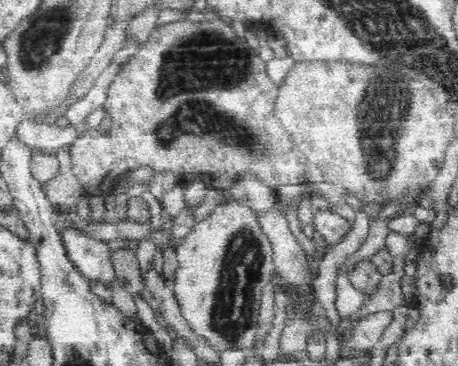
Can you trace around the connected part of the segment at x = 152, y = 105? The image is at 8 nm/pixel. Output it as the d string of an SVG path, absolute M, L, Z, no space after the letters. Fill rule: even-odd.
M222 20L174 21L156 26L108 85L104 109L112 118L108 133L94 137L82 135L71 143L72 149L68 147L71 168L80 180L84 195L109 195L118 177L142 166L151 167L155 172L174 170L186 185L200 180L214 183L210 187L224 187L218 183L234 183L246 169L260 173L272 189L282 184L305 183L306 159L292 145L292 137L282 129L273 112L279 86L268 77L266 62L248 44L246 38L239 38L231 25ZM166 121L174 121L176 131L164 133Z

